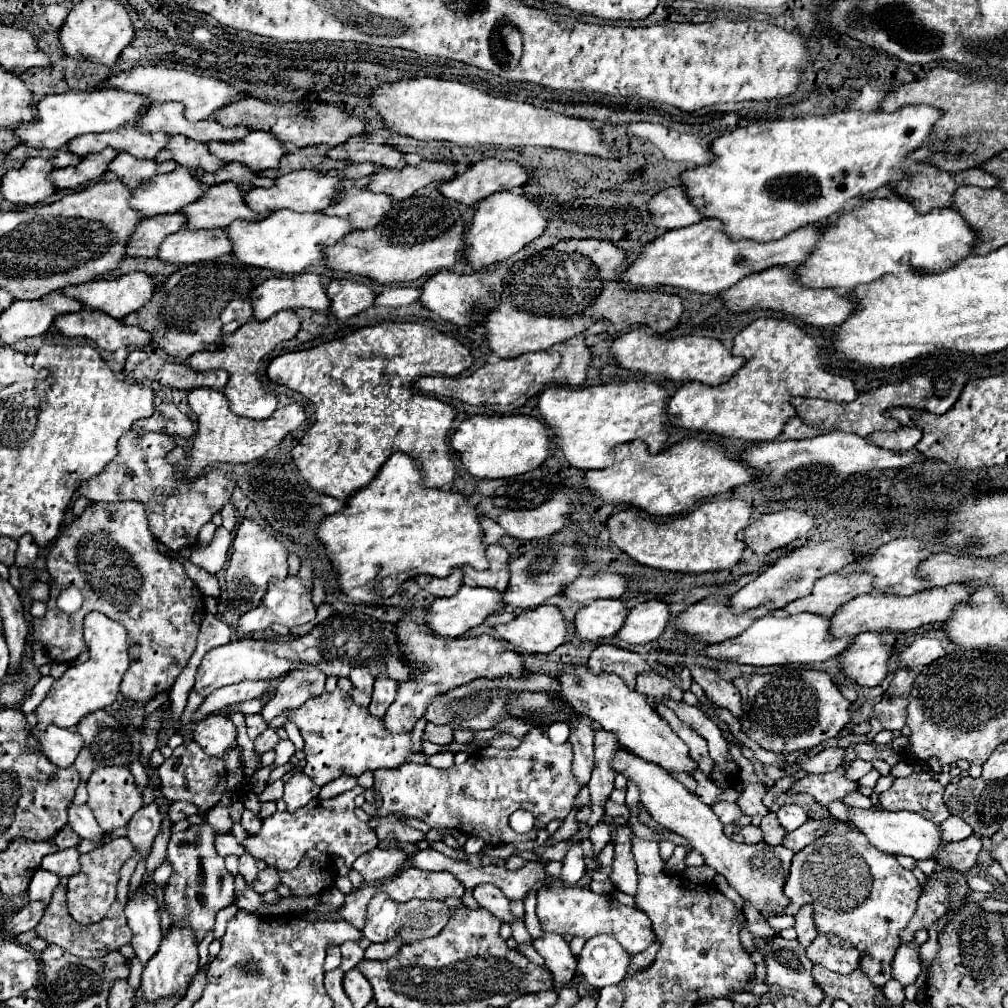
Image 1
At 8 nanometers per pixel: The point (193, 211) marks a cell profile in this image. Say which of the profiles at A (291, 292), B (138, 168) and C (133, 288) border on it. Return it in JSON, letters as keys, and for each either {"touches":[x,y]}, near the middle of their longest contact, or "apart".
{"A":"apart","B":"apart","C":"apart"}

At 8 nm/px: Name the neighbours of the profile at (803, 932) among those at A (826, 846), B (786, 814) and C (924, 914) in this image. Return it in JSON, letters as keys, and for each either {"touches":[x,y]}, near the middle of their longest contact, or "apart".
{"A":{"touches":[811,915]},"B":"apart","C":"apart"}

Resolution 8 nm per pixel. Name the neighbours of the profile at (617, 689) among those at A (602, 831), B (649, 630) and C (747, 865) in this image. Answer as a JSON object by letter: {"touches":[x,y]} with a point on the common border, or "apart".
{"A":"apart","B":"apart","C":{"touches":[645,759]}}

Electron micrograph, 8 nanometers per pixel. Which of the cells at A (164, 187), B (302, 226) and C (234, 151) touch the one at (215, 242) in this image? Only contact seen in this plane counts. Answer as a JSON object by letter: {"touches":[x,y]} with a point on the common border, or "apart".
{"A":"apart","B":{"touches":[229,240]},"C":"apart"}

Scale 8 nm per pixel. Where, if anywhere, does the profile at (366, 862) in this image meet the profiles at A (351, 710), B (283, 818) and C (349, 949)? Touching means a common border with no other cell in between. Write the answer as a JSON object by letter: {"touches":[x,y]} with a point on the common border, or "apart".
{"A":"apart","B":{"touches":[361,855]},"C":"apart"}

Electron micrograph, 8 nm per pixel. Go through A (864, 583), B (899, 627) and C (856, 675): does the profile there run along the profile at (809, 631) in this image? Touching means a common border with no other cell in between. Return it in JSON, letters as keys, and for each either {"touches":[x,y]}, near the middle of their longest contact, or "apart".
{"A":{"touches":[802,612]},"B":{"touches":[834,636]},"C":{"touches":[844,648]}}

